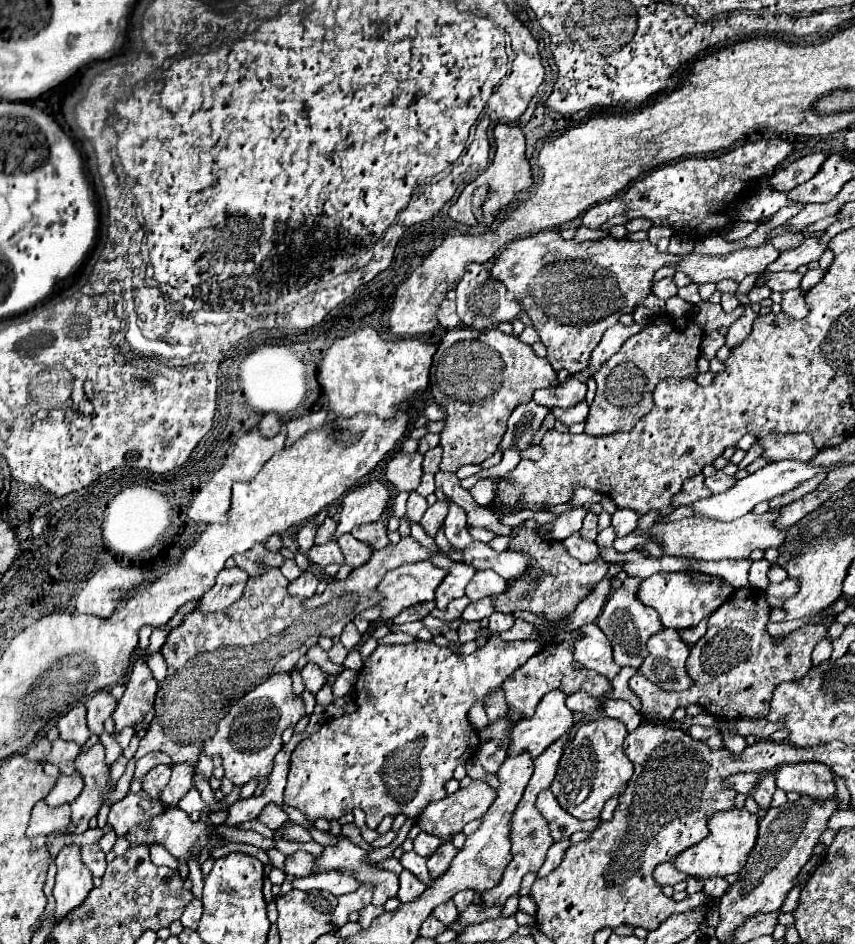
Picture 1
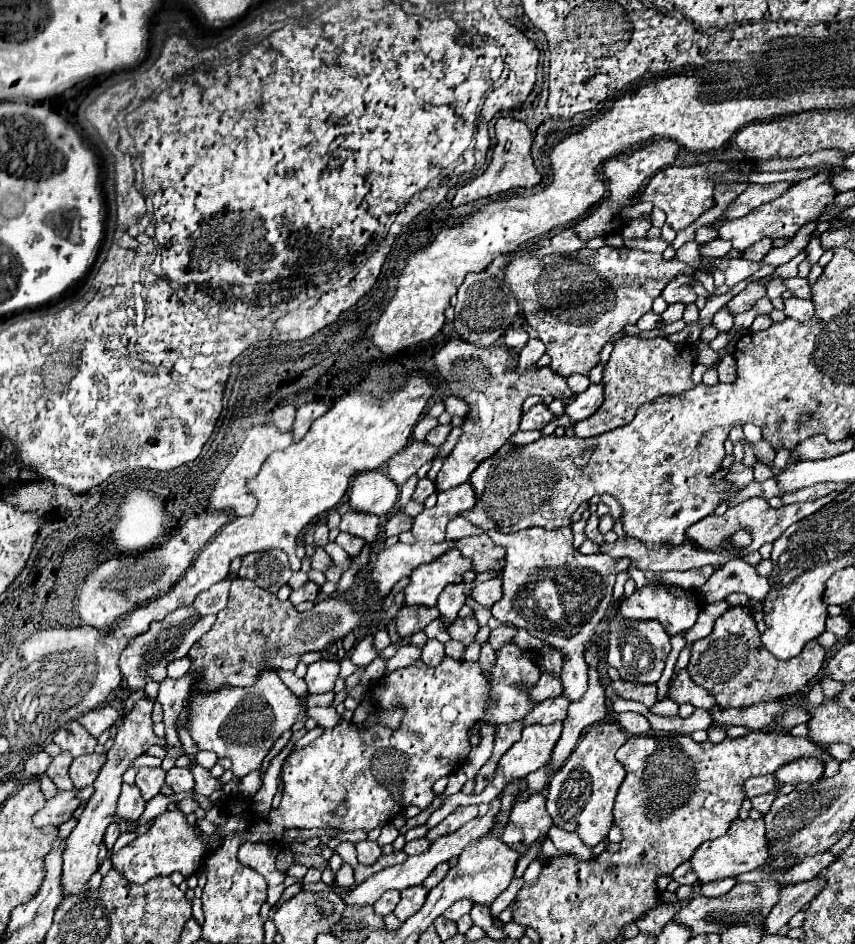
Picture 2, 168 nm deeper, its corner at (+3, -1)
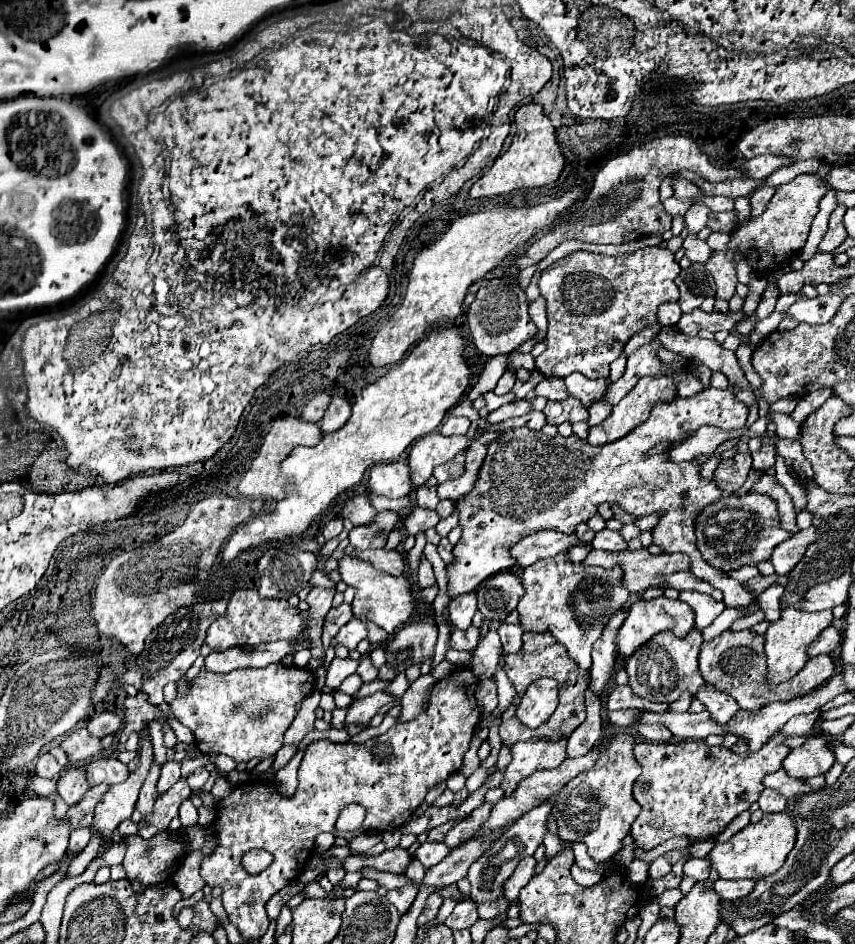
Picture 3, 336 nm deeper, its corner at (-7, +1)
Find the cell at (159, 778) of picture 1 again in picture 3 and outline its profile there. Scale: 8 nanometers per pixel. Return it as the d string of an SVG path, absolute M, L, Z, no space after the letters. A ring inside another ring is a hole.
M168 761L160 767L160 779L156 783L158 793L166 793L176 781L180 779L180 763L178 761Z

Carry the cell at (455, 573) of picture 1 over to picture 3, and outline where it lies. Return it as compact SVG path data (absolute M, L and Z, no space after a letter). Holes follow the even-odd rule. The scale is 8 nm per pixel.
M474 591L454 597L448 605L450 623L458 629L468 629L470 623L472 623L474 613L476 613L476 593Z

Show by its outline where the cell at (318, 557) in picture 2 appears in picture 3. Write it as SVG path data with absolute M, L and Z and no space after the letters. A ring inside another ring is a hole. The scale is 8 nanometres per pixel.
M352 557L340 559L338 573L340 573L340 577L342 577L342 581L346 585L356 587L356 597L352 601L354 617L366 615L370 621L380 625L384 631L394 633L396 627L402 625L404 621L408 621L410 615L414 613L414 597L410 593L410 581L406 577L402 577L402 575L400 577L386 575L386 573L374 569L368 561L352 559Z

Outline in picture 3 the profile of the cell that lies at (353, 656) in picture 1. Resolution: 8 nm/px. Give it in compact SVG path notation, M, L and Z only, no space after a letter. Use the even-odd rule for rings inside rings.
M354 673L354 675L350 675L348 679L344 679L344 683L338 687L340 691L344 691L344 693L348 693L348 695L354 695L358 689L362 687L362 681L358 679L358 675Z

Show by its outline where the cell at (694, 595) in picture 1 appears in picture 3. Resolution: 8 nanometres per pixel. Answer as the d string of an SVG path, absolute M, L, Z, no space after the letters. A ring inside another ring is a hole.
M656 597L650 601L638 599L636 603L630 605L628 609L628 617L622 623L620 631L618 631L618 653L622 657L630 657L642 643L646 643L652 635L660 633L660 631L672 631L676 637L686 637L692 629L694 629L694 611L688 603L682 603L680 599L668 599L668 597Z

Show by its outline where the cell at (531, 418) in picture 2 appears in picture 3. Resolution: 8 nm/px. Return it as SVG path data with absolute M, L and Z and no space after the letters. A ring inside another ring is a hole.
M568 397L564 401L548 401L544 407L544 415L550 425L560 425L564 421L576 423L576 421L586 421L588 409L582 403L578 403L578 399Z

